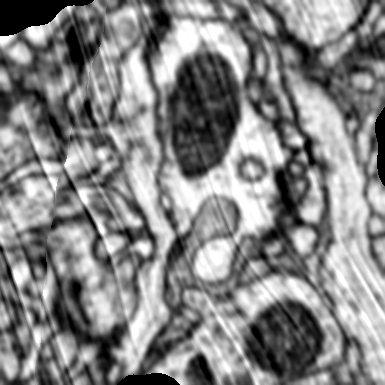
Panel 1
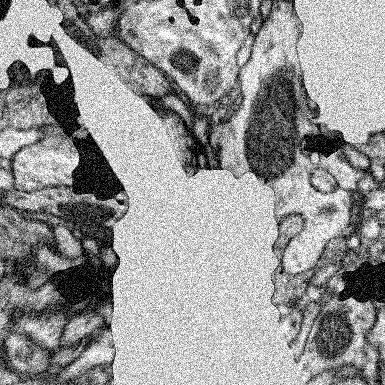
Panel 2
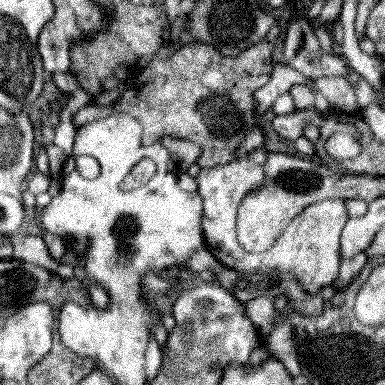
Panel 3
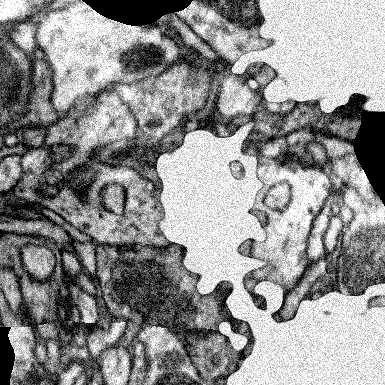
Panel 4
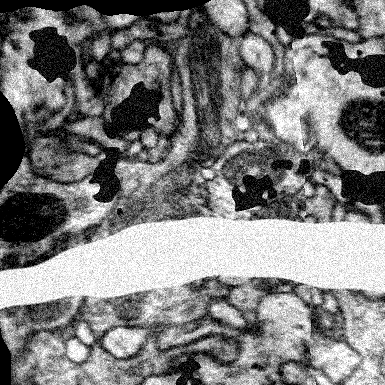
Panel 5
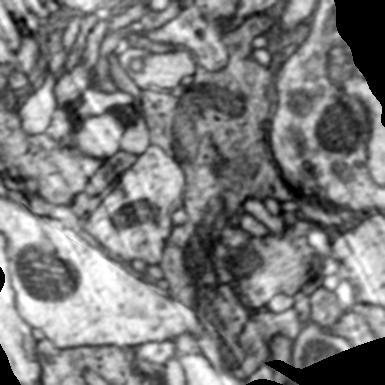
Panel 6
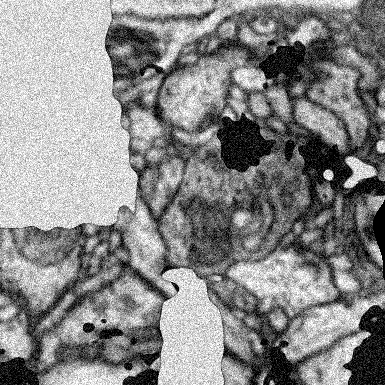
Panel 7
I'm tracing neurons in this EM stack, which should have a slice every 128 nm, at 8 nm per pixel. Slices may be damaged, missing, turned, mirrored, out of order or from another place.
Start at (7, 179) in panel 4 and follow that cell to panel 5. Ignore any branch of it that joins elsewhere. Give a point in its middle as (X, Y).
(253, 49)

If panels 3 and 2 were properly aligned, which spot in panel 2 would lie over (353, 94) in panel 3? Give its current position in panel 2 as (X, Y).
(6, 306)

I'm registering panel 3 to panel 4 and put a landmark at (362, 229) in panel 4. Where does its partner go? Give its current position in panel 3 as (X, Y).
(13, 182)

